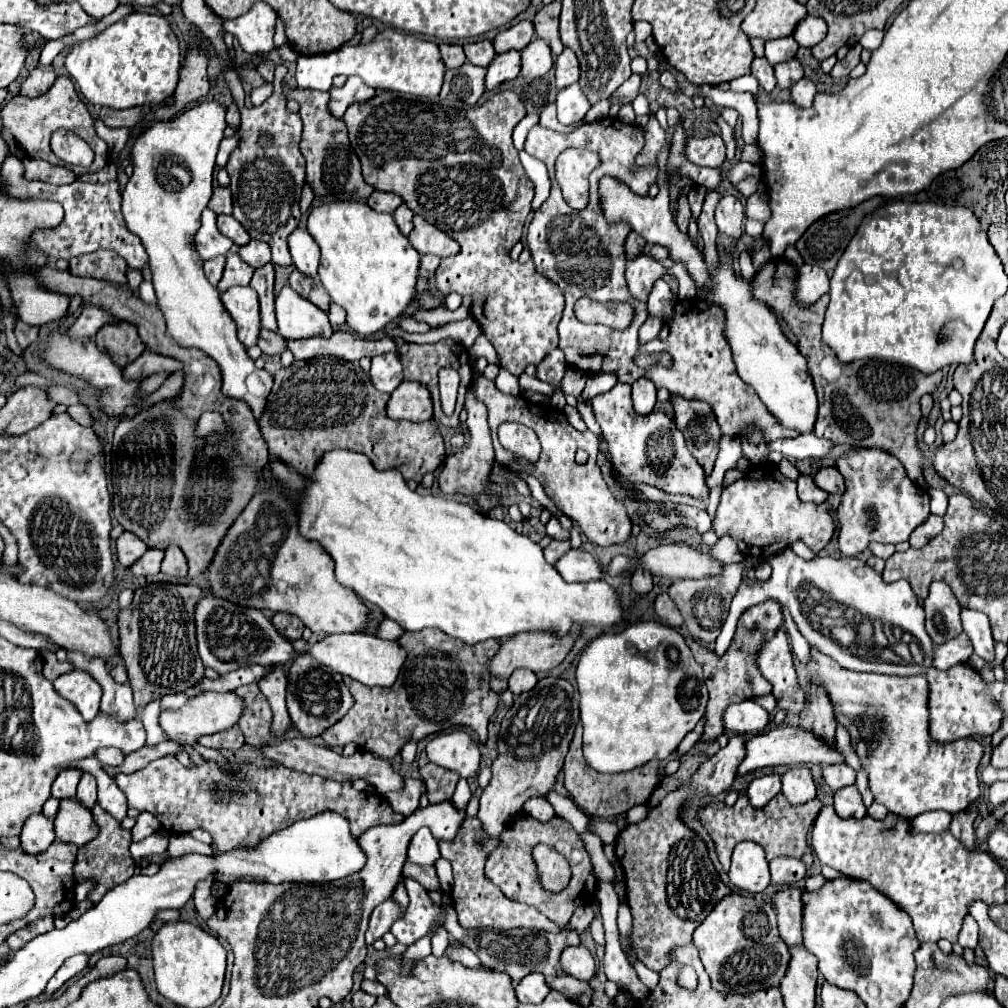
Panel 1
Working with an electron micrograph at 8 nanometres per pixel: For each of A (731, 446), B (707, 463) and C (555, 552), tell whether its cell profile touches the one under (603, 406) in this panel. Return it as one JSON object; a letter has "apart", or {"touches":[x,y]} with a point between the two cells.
{"A":{"touches":[705,484]},"B":{"touches":[688,448]},"C":"apart"}

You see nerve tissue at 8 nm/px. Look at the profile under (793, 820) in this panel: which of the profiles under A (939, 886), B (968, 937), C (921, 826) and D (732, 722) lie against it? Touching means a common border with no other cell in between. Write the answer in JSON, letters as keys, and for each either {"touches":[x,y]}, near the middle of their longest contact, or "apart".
{"A":{"touches":[811,847]},"B":"apart","C":"apart","D":"apart"}

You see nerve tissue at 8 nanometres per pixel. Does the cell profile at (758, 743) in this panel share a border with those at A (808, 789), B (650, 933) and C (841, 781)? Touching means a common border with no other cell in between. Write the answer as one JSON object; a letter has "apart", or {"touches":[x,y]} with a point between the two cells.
{"A":{"touches":[799,765]},"B":{"touches":[742,757]},"C":{"touches":[832,763]}}

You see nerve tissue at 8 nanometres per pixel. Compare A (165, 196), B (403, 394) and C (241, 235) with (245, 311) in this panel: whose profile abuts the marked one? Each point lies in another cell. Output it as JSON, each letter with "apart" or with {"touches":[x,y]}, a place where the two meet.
{"A":{"touches":[232,320]},"B":"apart","C":"apart"}

